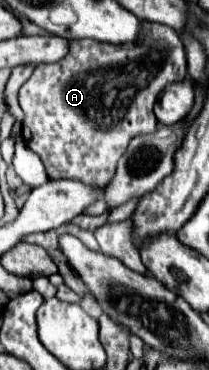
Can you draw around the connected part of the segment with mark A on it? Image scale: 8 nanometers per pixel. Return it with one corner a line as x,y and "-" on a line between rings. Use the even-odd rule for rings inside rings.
142,21
142,41
122,45
70,41
66,59
40,63
20,87
24,143
40,155
50,179
82,179
104,187
130,139
156,131
154,103
162,89
184,77
186,51
180,35
162,23

